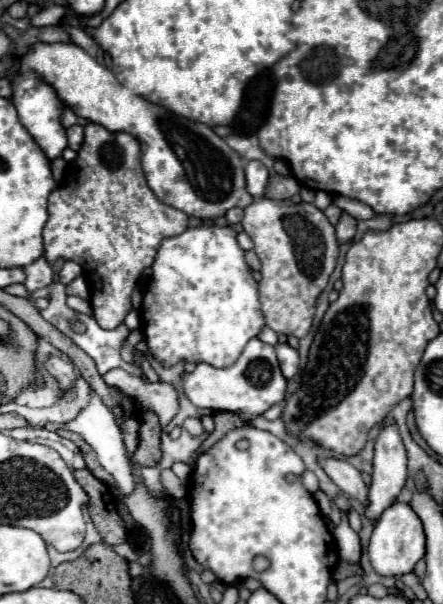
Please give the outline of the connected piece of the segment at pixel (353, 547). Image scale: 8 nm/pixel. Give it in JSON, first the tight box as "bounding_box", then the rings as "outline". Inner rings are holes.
{"bounding_box":[333,517,361,565],"outline":[[[343,517],[341,523],[333,529],[333,537],[337,543],[339,557],[347,563],[357,565],[361,559],[361,543],[359,543],[359,535],[349,527],[347,517]]]}

